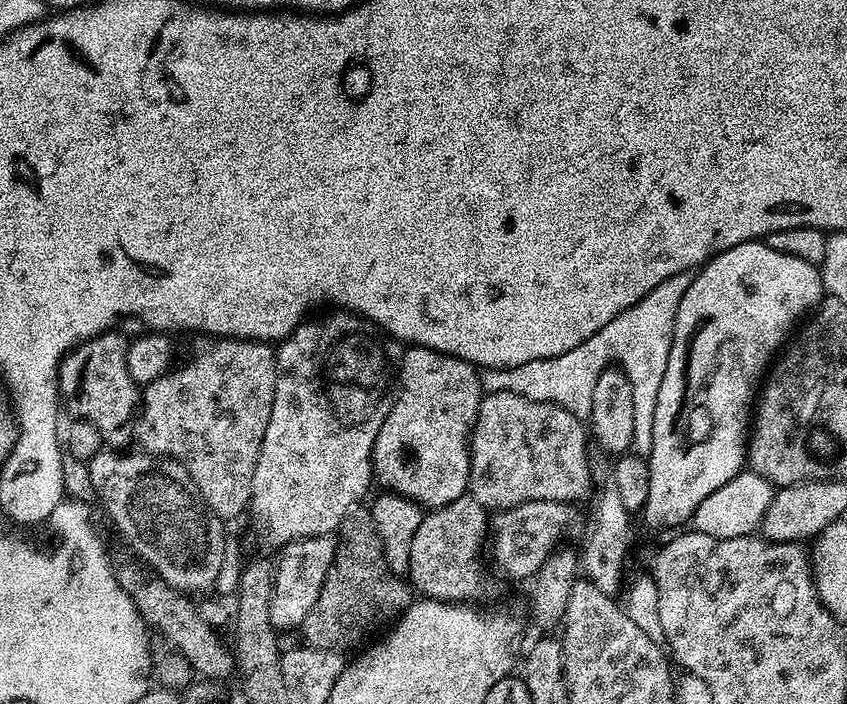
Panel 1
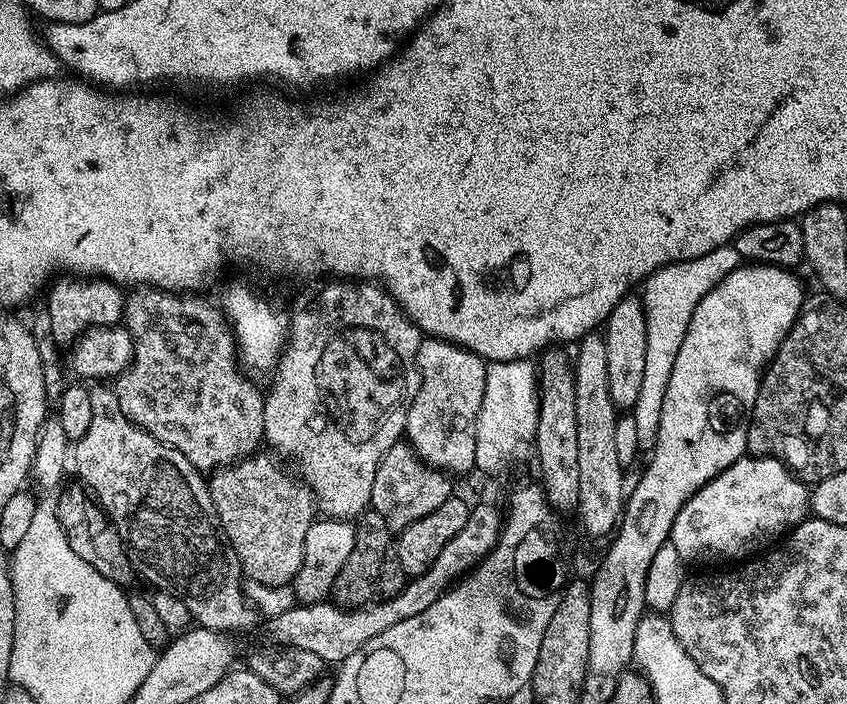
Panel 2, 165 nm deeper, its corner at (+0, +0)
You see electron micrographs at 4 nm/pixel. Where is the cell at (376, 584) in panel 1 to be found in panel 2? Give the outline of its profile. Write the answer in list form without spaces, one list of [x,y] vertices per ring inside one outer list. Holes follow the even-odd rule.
[[[368,510],[359,517],[356,524],[356,541],[346,566],[338,570],[338,578],[332,587],[331,599],[345,610],[362,608],[378,600],[388,600],[398,595],[406,583],[406,577],[400,559],[396,553],[396,542],[393,532],[386,526],[382,514]]]

